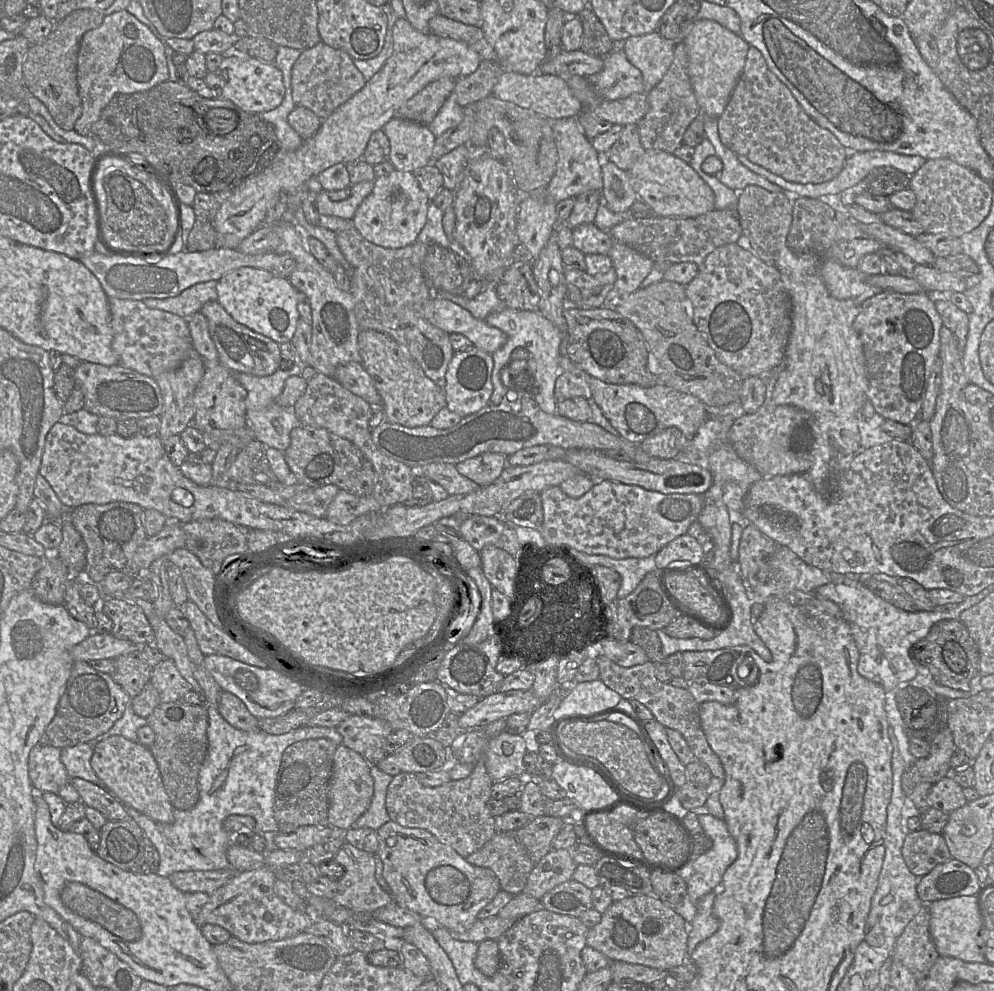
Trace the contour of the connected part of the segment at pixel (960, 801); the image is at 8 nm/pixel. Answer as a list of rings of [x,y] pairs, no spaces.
[[[945,776],[932,784],[927,796],[929,807],[950,813],[968,801],[963,793],[963,788],[952,778]]]

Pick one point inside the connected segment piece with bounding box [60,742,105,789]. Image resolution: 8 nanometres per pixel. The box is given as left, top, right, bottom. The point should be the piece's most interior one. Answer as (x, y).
(77, 759)

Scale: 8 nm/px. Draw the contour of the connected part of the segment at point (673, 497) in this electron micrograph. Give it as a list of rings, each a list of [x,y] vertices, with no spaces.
[[[597,480],[593,487],[579,498],[567,496],[559,486],[539,493],[543,508],[543,523],[539,532],[549,545],[566,545],[589,555],[604,555],[613,559],[645,558],[656,554],[667,543],[680,535],[697,518],[703,507],[703,494],[664,494],[611,480]]]

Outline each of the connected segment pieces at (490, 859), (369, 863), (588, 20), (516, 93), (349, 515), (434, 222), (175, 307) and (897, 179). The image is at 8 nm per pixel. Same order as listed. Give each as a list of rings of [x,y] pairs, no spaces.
[[[514,832],[497,833],[483,847],[466,857],[468,863],[491,869],[500,888],[512,895],[524,890],[535,866]]]
[[[345,842],[333,860],[344,868],[344,874],[338,879],[337,893],[333,899],[337,904],[348,908],[357,915],[371,915],[393,902],[392,896],[376,880],[374,854]]]
[[[585,7],[577,16],[583,25],[580,49],[595,57],[604,57],[611,52],[613,41],[591,7]]]
[[[504,72],[494,86],[492,95],[513,102],[523,108],[530,109],[549,120],[578,117],[583,111],[581,103],[572,94],[564,79],[557,75]]]
[[[340,489],[330,503],[325,518],[339,525],[348,525],[362,515],[380,513],[384,509],[372,495],[357,496]]]
[[[433,201],[429,202],[427,209],[427,219],[424,227],[412,244],[415,254],[421,264],[425,258],[427,249],[433,244],[438,244],[450,249],[450,241],[443,229],[443,211],[441,211]]]
[[[210,280],[195,284],[175,297],[164,299],[146,298],[142,301],[151,309],[171,312],[186,320],[200,311],[205,303],[218,301],[216,285],[217,281]]]
[[[878,167],[866,176],[866,191],[873,195],[889,196],[908,188],[910,177],[893,167]]]

